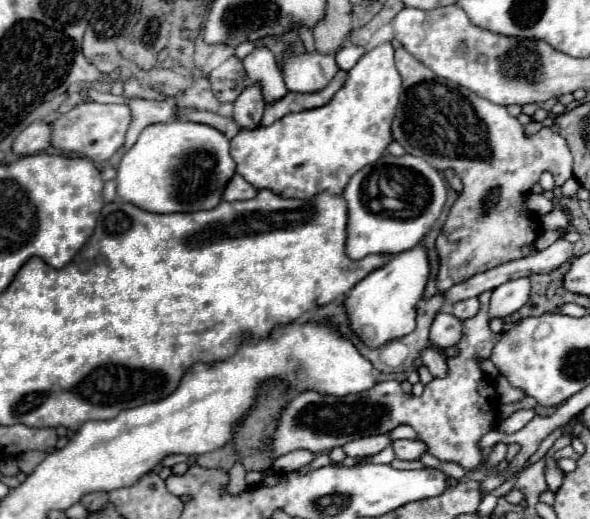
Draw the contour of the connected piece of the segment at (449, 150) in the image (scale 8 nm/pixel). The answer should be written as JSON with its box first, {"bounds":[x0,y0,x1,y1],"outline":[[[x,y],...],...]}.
{"bounds":[392,47,572,291],"outline":[[[402,47],[396,49],[396,67],[404,79],[404,91],[392,123],[394,139],[406,149],[406,153],[424,157],[434,169],[454,169],[464,183],[464,191],[452,205],[446,225],[436,239],[436,249],[440,255],[440,271],[436,277],[438,291],[450,289],[452,285],[502,263],[534,255],[536,249],[532,245],[540,235],[540,225],[538,219],[526,211],[526,193],[534,183],[538,183],[544,171],[554,175],[556,187],[562,187],[562,183],[572,177],[572,155],[568,143],[548,127],[542,127],[534,135],[526,135],[518,119],[510,117],[504,105],[490,103],[488,99],[474,95],[470,89],[434,75],[434,71],[430,71]]]}

